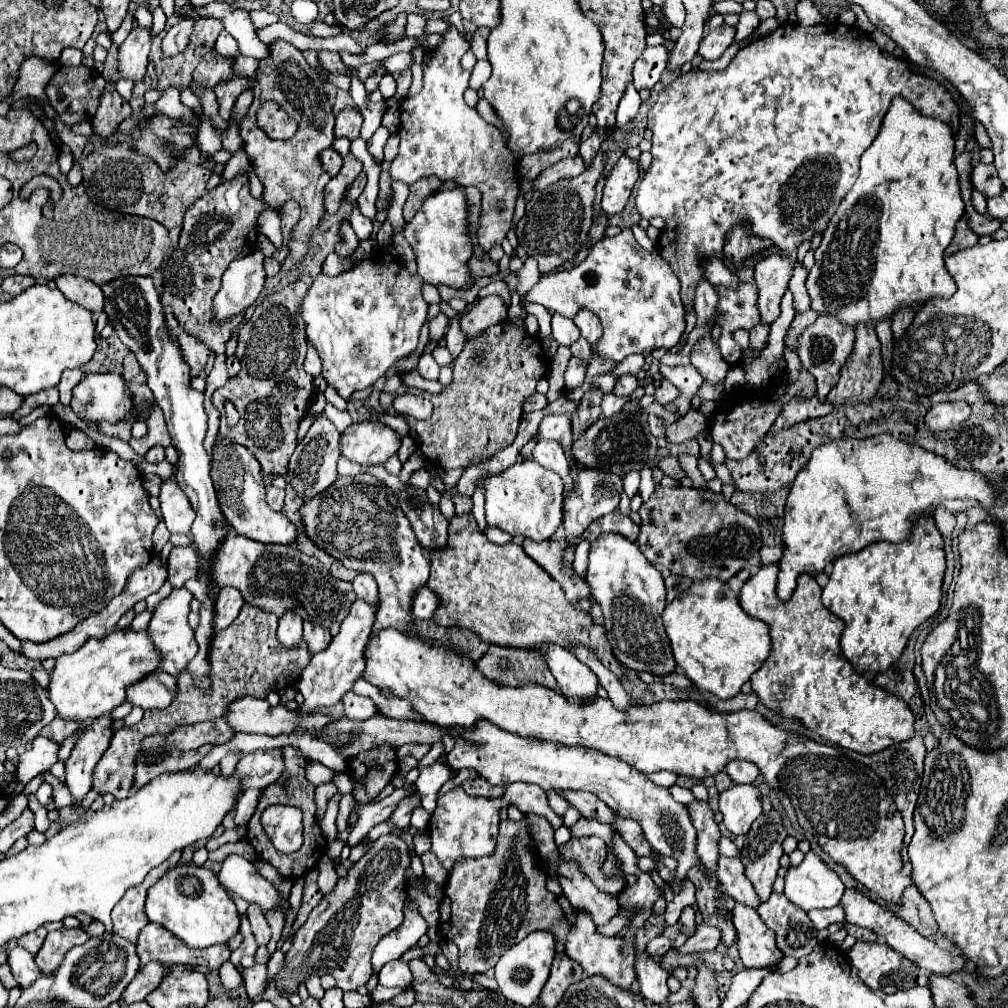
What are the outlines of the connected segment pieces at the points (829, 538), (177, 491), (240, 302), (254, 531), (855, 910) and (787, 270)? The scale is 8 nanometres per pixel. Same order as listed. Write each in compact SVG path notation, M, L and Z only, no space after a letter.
M876 435L876 437L868 437L868 439L838 439L838 441L832 441L832 443L826 443L826 445L820 445L812 451L812 457L810 461L806 463L806 467L796 475L796 481L790 489L790 495L786 499L786 507L784 507L784 525L782 525L782 543L784 543L784 549L782 549L782 559L778 561L778 583L776 583L776 593L780 597L780 601L788 601L790 595L794 593L796 589L796 579L798 575L814 575L814 573L820 573L824 571L828 565L832 565L838 557L842 555L848 555L848 553L856 553L860 549L864 549L868 543L874 543L874 541L890 541L890 543L900 543L906 539L910 527L912 527L912 519L920 513L920 515L932 515L934 509L948 509L952 513L960 513L960 511L966 511L970 507L990 507L994 509L994 503L996 503L996 497L998 497L998 491L976 471L964 471L964 469L958 469L954 465L950 465L948 461L944 461L944 457L940 455L934 455L922 447L916 447L916 445L906 445L904 441L900 439L894 439L892 435Z
M178 463L172 465L174 473L170 479L164 479L160 485L160 509L162 509L162 519L168 527L170 533L190 533L190 525L196 517L192 513L192 505L184 491L176 485L176 469Z
M254 251L242 259L232 261L224 271L222 287L214 295L214 315L218 321L224 321L232 315L254 305L262 287L264 287L264 255Z
M216 437L214 449L212 449L212 481L214 489L222 507L222 513L226 521L236 529L236 533L260 541L260 543L282 543L282 545L294 545L296 527L290 523L290 519L284 513L276 513L266 503L266 491L262 481L260 463L256 457L244 449L242 445L236 445L236 441L228 441L222 437Z
M846 889L844 891L844 897L842 897L842 907L846 911L846 921L848 923L854 923L854 925L860 925L860 927L868 927L870 931L874 931L876 935L882 935L886 939L886 943L898 951L900 955L904 955L906 959L914 961L920 969L926 969L928 973L932 975L950 975L950 973L956 973L956 971L962 971L964 967L964 959L962 957L952 957L948 951L940 949L934 941L922 937L916 929L912 929L908 923L904 923L902 919L894 917L890 911L882 909L880 905L876 905L874 901L870 901L866 895L854 891L854 889Z
M768 255L754 265L754 279L758 283L758 309L762 323L772 323L780 315L780 299L788 289L792 277L792 261L784 255Z

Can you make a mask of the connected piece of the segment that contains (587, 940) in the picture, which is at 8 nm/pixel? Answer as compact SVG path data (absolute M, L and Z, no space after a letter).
M582 909L576 915L564 915L564 919L570 923L570 933L566 937L566 945L564 945L564 953L578 961L584 969L584 975L604 975L606 979L610 979L610 983L622 987L622 989L634 989L636 983L636 971L634 971L634 961L636 961L636 951L632 941L624 941L622 937L604 937L596 931L596 925L592 921L592 917L588 917L588 913L584 913Z

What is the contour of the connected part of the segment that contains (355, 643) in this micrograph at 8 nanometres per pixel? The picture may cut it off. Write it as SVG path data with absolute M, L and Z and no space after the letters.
M362 599L354 601L352 609L348 609L348 617L340 625L340 633L330 641L328 649L324 653L316 653L308 667L302 671L298 679L298 689L302 689L302 695L306 695L304 705L300 707L304 713L312 713L320 707L336 705L346 691L352 689L352 683L360 679L364 671L364 647L368 641L368 635L372 633L372 623L378 607L366 605Z

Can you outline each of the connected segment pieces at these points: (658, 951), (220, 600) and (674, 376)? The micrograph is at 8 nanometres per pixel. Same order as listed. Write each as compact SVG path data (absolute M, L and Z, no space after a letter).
M659 935L653 938L647 945L646 950L652 956L662 957L672 946L672 943L668 937Z
M222 587L218 591L218 595L216 595L216 617L214 617L216 631L226 629L238 617L238 613L240 613L238 611L238 599L240 599L240 609L242 609L244 599L234 587Z
M659 365L660 373L674 383L684 397L692 399L694 393L698 391L698 387L704 383L702 375L698 373L698 369L694 365L686 365L686 367L666 367L666 365Z

